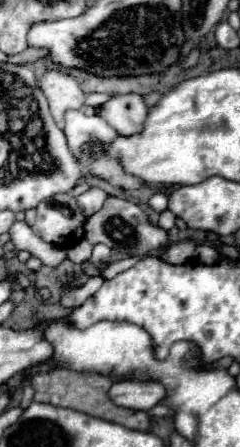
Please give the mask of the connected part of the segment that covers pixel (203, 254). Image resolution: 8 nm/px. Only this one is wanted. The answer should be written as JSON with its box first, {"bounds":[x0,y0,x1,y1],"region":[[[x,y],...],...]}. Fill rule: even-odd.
{"bounds":[195,245,219,263],"region":[[[201,245],[201,247],[197,247],[195,257],[197,257],[199,261],[203,261],[203,263],[217,263],[217,261],[219,261],[219,251],[213,249],[213,247]]]}

